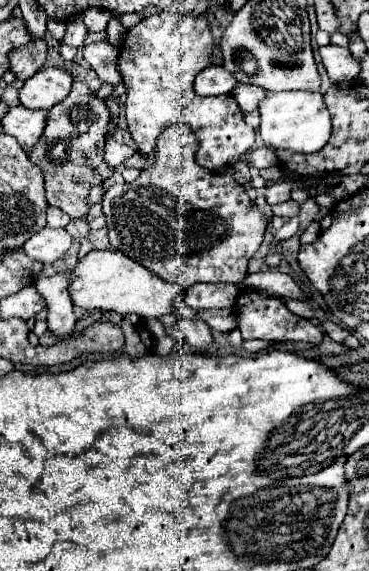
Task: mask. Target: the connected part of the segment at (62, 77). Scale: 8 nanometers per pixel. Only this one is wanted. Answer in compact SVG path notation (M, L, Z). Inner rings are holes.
M41 69L33 77L29 77L19 89L19 103L27 109L49 111L53 105L57 105L69 95L71 83L73 77L63 69Z

